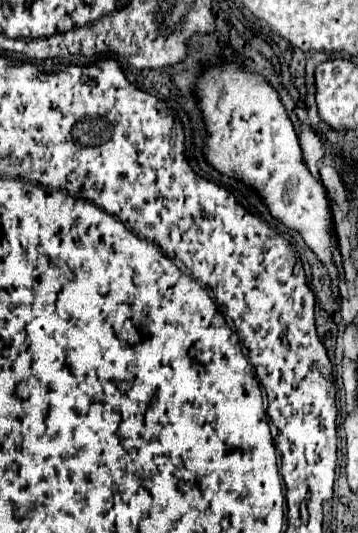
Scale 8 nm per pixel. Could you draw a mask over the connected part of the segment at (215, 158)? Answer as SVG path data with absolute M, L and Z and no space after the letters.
M224 62L202 74L196 92L210 134L206 140L206 160L220 172L254 186L272 216L304 236L306 244L328 268L332 290L338 294L338 270L328 224L332 218L332 204L322 184L302 162L298 136L276 90L262 76L242 70L238 62Z

